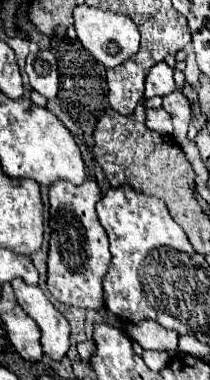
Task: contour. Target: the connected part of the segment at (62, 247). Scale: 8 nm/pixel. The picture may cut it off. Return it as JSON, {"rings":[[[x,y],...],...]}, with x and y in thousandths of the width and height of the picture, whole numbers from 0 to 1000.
{"rings":[[[410,466],[390,487],[352,487],[333,476],[257,476],[229,503],[238,524],[238,655],[229,655],[229,766],[257,787],[305,803],[400,808],[400,813],[476,813],[495,803],[486,787],[486,734],[524,697],[524,655],[505,608],[476,597],[457,571],[457,529],[476,524],[476,492],[448,466]]]}

